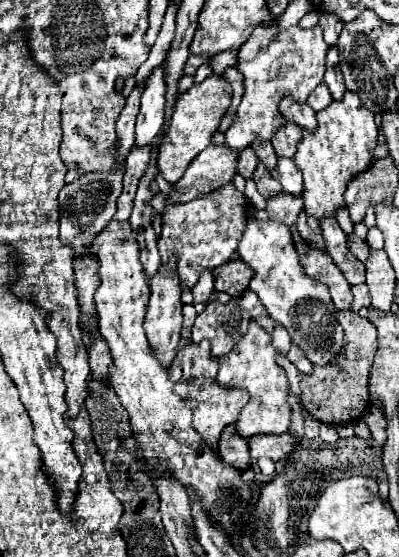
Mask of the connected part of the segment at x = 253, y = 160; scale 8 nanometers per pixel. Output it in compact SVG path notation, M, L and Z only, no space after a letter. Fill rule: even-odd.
M246 147L242 153L240 153L240 161L238 161L238 173L244 177L244 179L250 179L256 171L256 163L258 163L258 157L254 155L254 151L250 147Z

